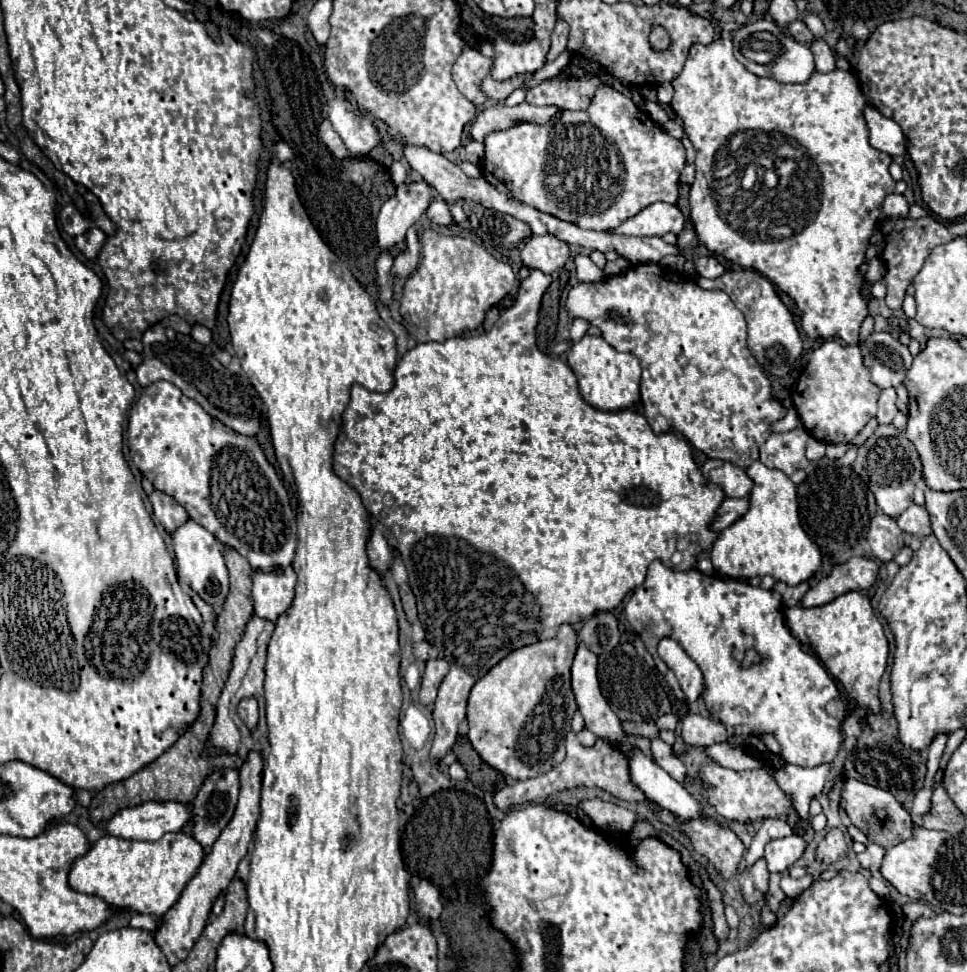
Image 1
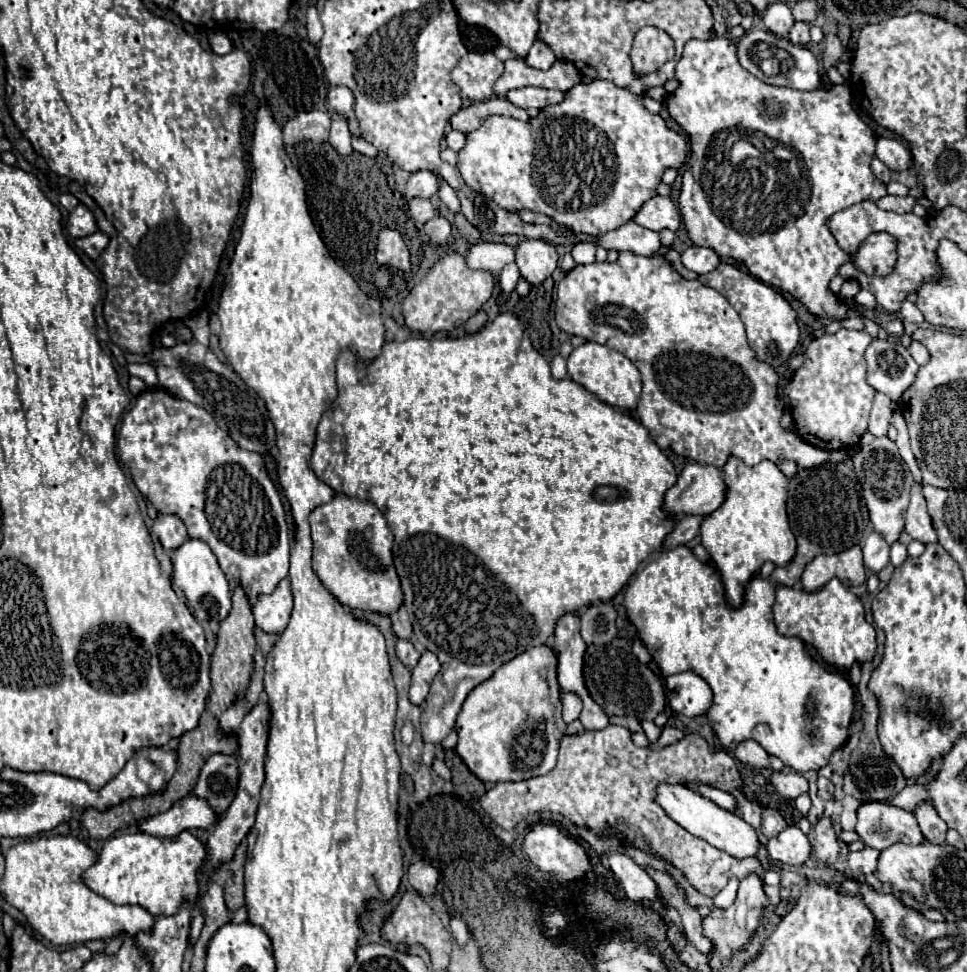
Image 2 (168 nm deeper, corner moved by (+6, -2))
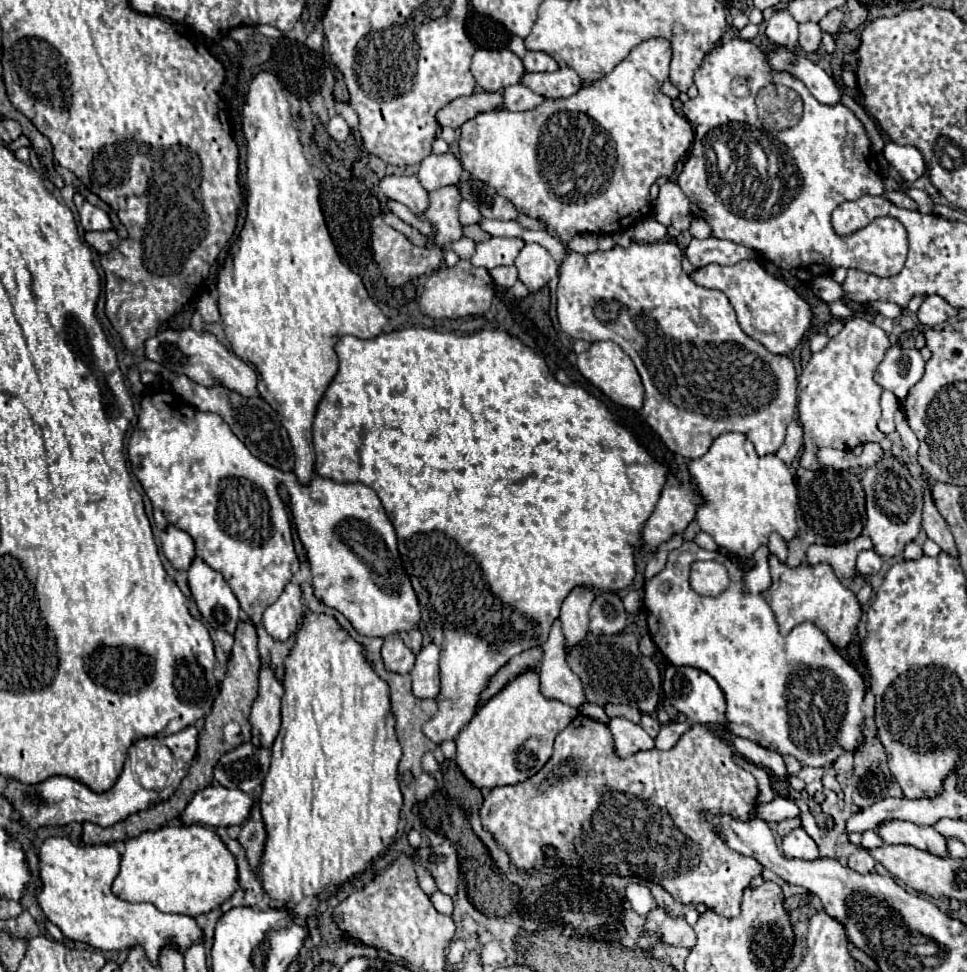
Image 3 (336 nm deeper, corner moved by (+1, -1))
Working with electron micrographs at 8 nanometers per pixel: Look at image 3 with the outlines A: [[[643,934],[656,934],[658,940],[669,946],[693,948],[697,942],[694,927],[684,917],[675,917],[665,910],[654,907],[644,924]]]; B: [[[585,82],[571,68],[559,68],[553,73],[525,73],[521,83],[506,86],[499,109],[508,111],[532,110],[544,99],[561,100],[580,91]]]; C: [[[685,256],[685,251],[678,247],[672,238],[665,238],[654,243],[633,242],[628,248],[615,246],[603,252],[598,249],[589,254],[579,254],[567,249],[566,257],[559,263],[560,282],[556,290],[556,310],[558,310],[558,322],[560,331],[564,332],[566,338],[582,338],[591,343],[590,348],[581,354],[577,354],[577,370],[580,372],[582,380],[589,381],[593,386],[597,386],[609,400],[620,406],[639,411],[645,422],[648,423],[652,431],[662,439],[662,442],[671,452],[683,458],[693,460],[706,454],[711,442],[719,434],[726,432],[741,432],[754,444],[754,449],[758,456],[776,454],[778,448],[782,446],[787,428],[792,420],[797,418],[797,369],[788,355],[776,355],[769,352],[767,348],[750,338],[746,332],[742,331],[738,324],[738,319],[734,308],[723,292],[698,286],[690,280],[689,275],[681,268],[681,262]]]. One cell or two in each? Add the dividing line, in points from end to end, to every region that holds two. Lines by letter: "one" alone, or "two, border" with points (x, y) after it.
A: one
B: two, border (520, 83), (523, 83), (545, 98)
C: two, border (591, 343), (596, 340), (609, 339), (631, 359), (644, 390), (640, 411)

